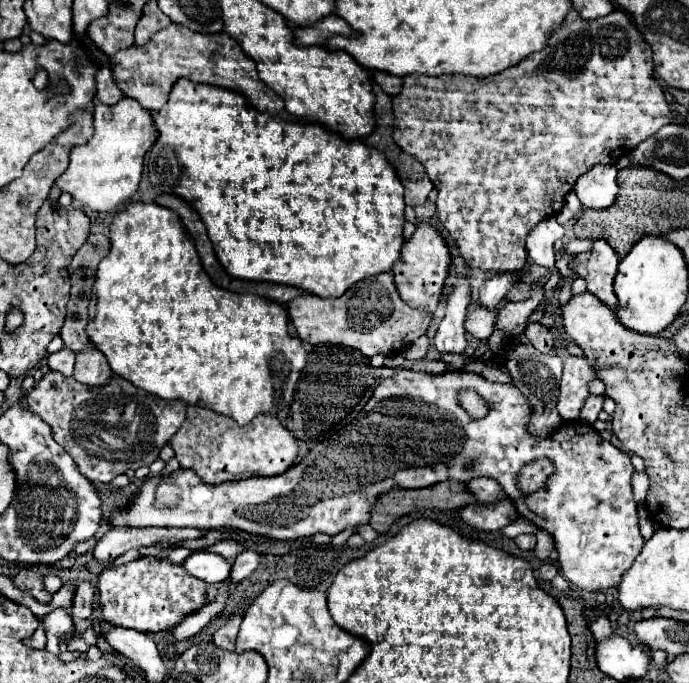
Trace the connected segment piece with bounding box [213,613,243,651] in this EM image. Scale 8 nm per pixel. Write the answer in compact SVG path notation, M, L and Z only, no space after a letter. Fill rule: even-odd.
M237 613L237 615L229 617L227 623L213 633L213 643L217 647L221 647L225 651L235 649L235 637L237 637L237 631L239 631L239 625L241 625L241 617L243 617L243 613Z

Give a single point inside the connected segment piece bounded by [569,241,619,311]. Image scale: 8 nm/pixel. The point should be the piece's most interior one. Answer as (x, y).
(599, 271)

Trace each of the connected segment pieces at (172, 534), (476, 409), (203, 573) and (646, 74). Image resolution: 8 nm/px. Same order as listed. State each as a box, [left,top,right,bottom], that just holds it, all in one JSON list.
[[93,527,203,563],[459,389,489,419],[183,553,231,585],[393,9,671,271]]

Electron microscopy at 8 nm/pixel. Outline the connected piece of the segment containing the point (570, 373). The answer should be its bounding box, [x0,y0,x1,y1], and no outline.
[557,357,595,415]

